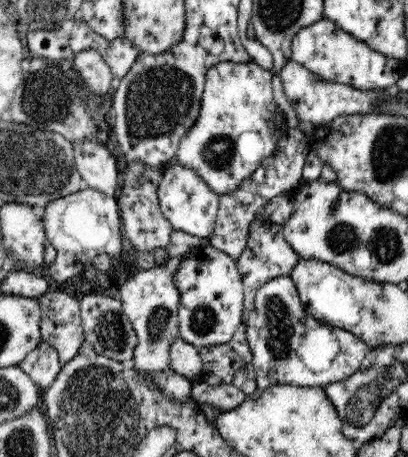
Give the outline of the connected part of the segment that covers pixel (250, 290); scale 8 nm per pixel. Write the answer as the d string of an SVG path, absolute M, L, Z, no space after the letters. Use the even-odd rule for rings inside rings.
M252 222L244 251L237 257L237 270L240 272L244 284L244 307L242 309L241 324L246 325L253 311L255 295L258 289L275 277L290 275L292 267L298 263L299 257L282 235L282 226Z

